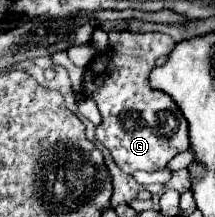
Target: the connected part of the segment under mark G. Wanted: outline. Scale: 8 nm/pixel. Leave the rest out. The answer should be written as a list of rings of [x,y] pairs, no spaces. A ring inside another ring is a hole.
[[[110,32],[110,48],[88,64],[84,76],[84,94],[86,98],[96,100],[102,114],[102,124],[96,128],[96,140],[110,150],[118,168],[126,174],[134,174],[136,170],[160,170],[172,156],[190,148],[188,122],[180,114],[176,102],[172,102],[168,94],[148,86],[148,74],[155,67],[156,60],[168,55],[172,48],[174,40],[162,32]],[[100,64],[104,70],[108,70],[108,76],[106,72],[102,74],[102,86]]]

